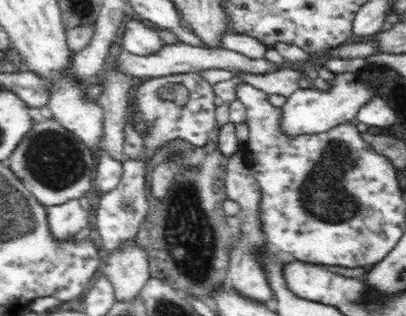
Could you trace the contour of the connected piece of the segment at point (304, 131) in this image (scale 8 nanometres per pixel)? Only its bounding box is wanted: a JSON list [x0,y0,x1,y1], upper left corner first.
[281,74,373,137]

